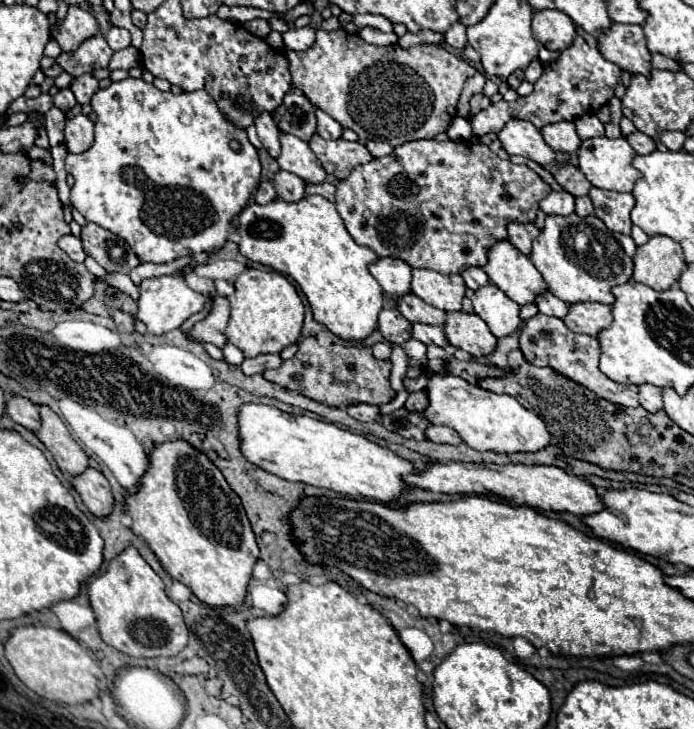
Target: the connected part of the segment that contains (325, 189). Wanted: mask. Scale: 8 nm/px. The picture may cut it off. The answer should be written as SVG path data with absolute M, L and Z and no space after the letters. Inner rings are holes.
M319 184L319 186L307 186L307 194L321 194L327 200L335 200L335 186L333 184Z

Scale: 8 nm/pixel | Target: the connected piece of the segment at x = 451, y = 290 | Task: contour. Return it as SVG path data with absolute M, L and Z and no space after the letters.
M413 270L411 292L427 304L445 312L459 312L465 298L465 280L459 274L439 274L433 270Z

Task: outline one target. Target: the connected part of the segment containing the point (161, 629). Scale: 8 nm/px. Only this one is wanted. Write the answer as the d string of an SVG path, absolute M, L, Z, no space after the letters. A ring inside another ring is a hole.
M127 548L111 560L105 574L89 582L89 600L97 616L97 628L105 644L137 658L177 656L187 646L187 626L181 610L165 594L163 580L141 558L135 548Z

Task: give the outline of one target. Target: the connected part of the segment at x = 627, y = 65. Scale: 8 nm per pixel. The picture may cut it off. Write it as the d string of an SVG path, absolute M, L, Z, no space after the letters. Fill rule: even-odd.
M613 24L609 30L599 32L601 54L629 74L651 76L651 52L645 44L641 26Z

